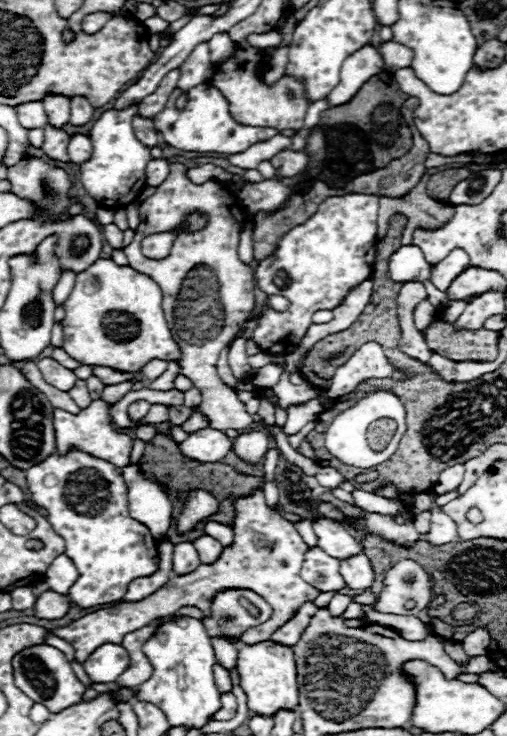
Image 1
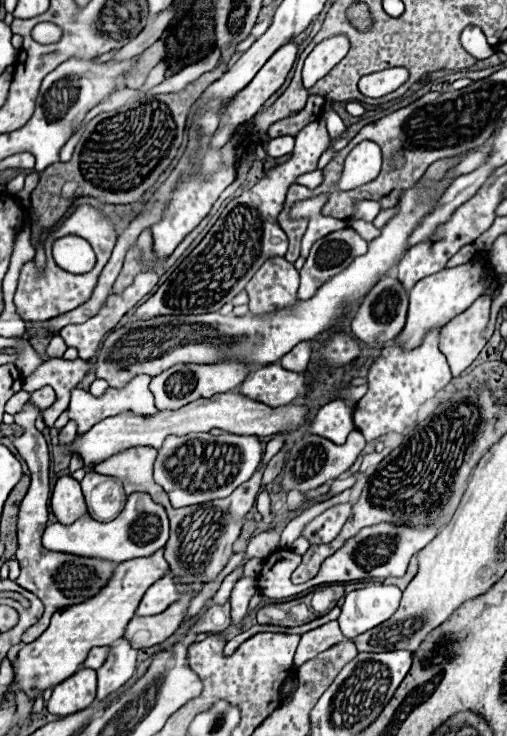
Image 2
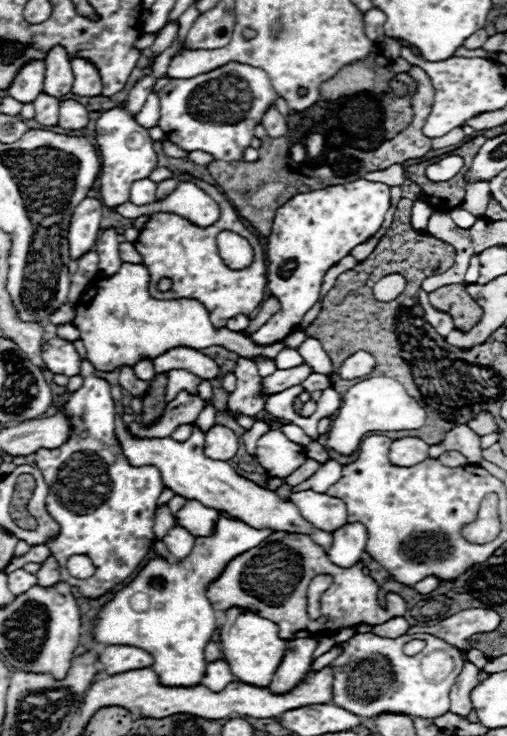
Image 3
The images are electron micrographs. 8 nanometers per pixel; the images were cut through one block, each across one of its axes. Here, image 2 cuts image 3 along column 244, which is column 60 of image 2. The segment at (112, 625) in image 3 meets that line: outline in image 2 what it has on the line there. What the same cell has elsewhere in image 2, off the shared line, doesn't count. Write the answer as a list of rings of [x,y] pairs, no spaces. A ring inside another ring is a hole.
[[[144,492],[130,494],[126,500],[124,510],[120,512],[118,518],[112,522],[96,522],[90,516],[76,520],[70,526],[62,524],[50,524],[44,530],[42,544],[48,550],[58,550],[58,552],[72,552],[76,556],[100,556],[104,560],[112,560],[114,564],[120,564],[124,560],[132,558],[142,558],[142,556],[152,556],[156,550],[164,548],[168,540],[168,516],[166,510],[152,502],[152,498]]]

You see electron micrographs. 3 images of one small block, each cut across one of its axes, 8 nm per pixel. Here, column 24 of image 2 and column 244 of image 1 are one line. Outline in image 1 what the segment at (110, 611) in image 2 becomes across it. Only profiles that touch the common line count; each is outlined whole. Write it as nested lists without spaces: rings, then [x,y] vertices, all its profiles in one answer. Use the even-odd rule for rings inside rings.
[[[262,640],[256,644],[244,644],[238,648],[236,670],[240,676],[242,690],[248,698],[250,712],[272,716],[280,708],[296,708],[298,706],[298,682],[296,682],[296,660],[294,650],[290,646]]]

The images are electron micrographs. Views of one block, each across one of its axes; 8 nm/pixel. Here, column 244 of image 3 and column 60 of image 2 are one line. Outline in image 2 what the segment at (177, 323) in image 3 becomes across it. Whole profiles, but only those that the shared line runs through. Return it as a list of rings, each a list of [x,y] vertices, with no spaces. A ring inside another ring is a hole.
[[[54,336],[52,340],[50,340],[50,344],[48,344],[48,348],[46,348],[46,354],[50,356],[50,358],[62,358],[62,354],[66,352],[66,344],[64,344],[64,340],[60,338],[60,336]]]

